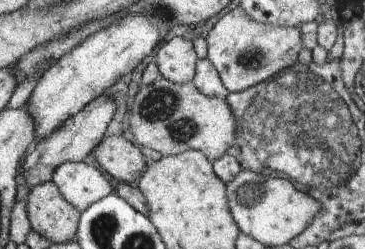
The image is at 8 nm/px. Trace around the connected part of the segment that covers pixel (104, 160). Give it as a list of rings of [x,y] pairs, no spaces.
[[[127,135],[109,136],[94,147],[92,156],[96,163],[114,179],[122,183],[137,184],[148,163],[142,151],[126,141]]]

